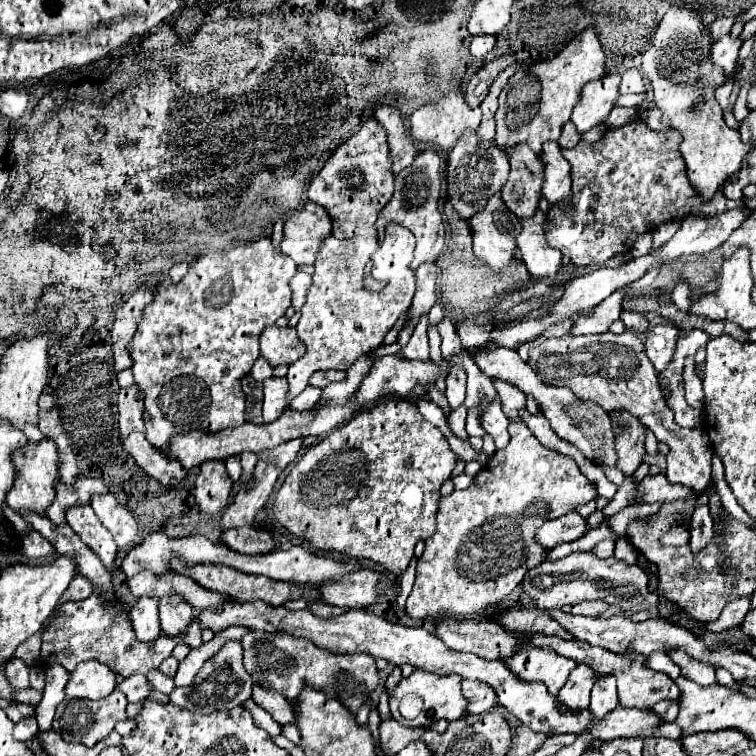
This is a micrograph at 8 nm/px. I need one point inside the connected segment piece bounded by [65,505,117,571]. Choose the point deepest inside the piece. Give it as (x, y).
(80, 518)

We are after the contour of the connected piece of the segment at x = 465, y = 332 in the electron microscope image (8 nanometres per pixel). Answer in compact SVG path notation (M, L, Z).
M465 321L465 323L457 323L455 329L465 349L481 349L481 345L485 343L489 345L489 331L481 325L473 325Z

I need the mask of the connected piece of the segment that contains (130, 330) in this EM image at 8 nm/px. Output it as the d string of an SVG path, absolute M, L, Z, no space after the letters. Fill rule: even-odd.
M139 289L117 309L117 317L115 317L115 323L113 323L113 329L111 329L115 371L131 367L127 343L131 343L131 339L137 331L137 325L143 317L143 309L151 301L153 301L153 291L151 289Z

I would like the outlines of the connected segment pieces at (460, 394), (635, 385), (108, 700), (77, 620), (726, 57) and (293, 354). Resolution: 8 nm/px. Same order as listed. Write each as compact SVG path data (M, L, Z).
M453 367L449 371L449 377L447 377L447 389L445 389L445 397L451 405L451 409L457 409L465 397L467 397L467 391L465 391L465 371L461 367Z
M633 331L621 335L601 333L601 335L565 335L559 339L547 339L539 347L531 349L527 361L537 377L553 387L569 387L579 399L593 399L605 411L627 409L631 415L639 417L655 437L669 445L667 471L669 481L677 485L693 487L703 491L711 481L711 457L713 445L705 437L705 429L683 429L673 421L673 413L665 405L663 393L659 389L655 367L645 355L645 345Z
M113 691L109 697L99 699L99 701L77 701L77 699L69 699L65 697L59 705L57 705L57 713L53 719L53 729L65 737L65 741L81 741L83 745L87 743L97 743L103 737L109 735L109 731L113 731L115 723L125 719L125 707L127 707L127 697L121 691Z
M95 591L83 601L65 601L59 605L57 613L49 617L43 625L41 635L41 669L49 669L55 663L63 665L69 673L81 663L89 659L97 659L109 665L121 677L131 677L135 673L147 675L151 669L157 669L163 659L171 657L177 643L183 641L183 635L169 637L161 633L159 641L137 641L133 633L133 625L129 625L129 609L123 603L105 605L101 595Z
M725 33L725 37L719 37L719 41L713 45L713 49L711 49L711 61L715 65L725 67L725 75L733 73L735 57L739 57L741 43L743 43L741 37L733 39L729 33Z
M271 325L261 333L261 355L271 363L271 367L297 361L301 353L305 353L305 345L299 341L295 327Z

